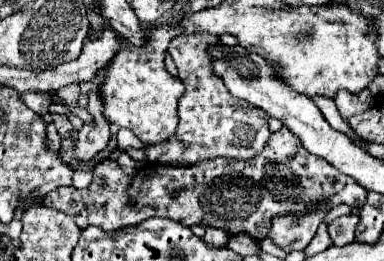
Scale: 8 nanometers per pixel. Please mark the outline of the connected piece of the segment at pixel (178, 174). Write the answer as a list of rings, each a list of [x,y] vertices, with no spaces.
[[[280,128],[268,138],[266,148],[254,160],[230,160],[220,156],[192,166],[146,164],[134,174],[126,174],[116,160],[104,160],[94,168],[94,178],[88,188],[56,188],[46,196],[44,206],[72,216],[78,228],[94,224],[104,232],[114,232],[124,226],[140,224],[146,218],[162,216],[184,226],[200,224],[220,228],[230,236],[248,234],[260,242],[268,236],[272,218],[276,216],[312,212],[318,208],[320,200],[324,200],[330,210],[338,204],[346,204],[358,214],[366,196],[366,188],[356,180],[350,180],[350,176],[338,172],[322,158],[306,152],[302,142],[288,128]]]

